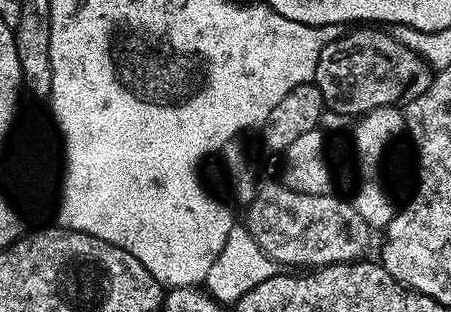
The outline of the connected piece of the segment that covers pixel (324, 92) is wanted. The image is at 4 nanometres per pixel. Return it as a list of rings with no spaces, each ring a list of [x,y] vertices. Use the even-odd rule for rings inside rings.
[[[355,28],[352,30],[355,30],[352,34],[344,33],[325,48],[321,48],[321,56],[317,60],[314,83],[319,86],[321,96],[331,110],[333,108],[339,114],[362,116],[368,114],[373,108],[402,107],[408,102],[417,100],[417,96],[427,91],[433,71],[425,59],[417,56],[417,52],[398,42],[386,29]]]

